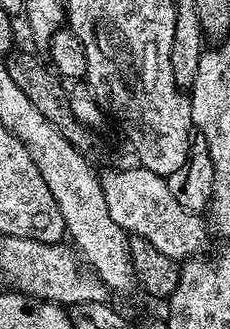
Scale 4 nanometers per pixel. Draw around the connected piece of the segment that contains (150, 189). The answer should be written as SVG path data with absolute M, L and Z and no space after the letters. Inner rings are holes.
M141 168L101 171L100 177L104 204L108 204L112 220L116 220L127 235L148 240L152 248L160 248L164 256L175 260L189 259L201 251L198 249L206 242L207 223L202 223L195 211L176 204L176 196L168 192L165 178Z

